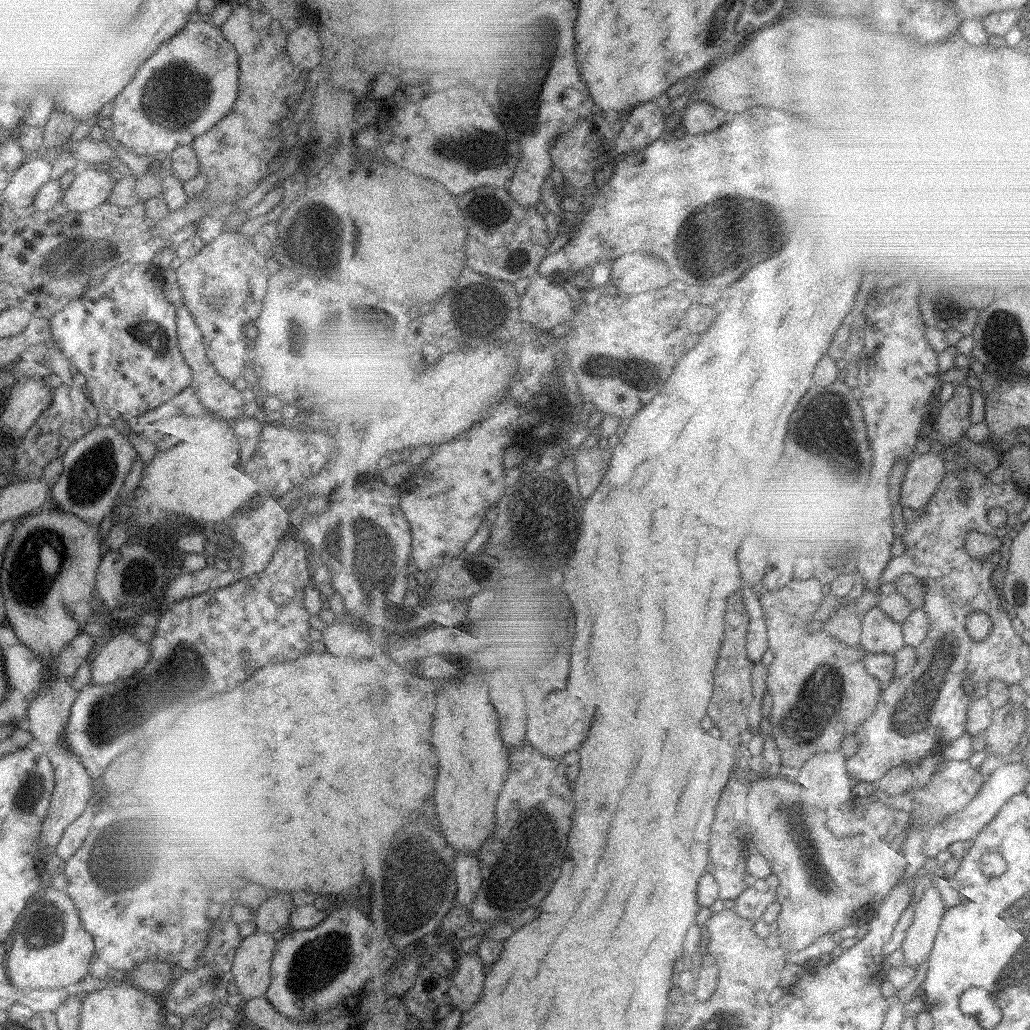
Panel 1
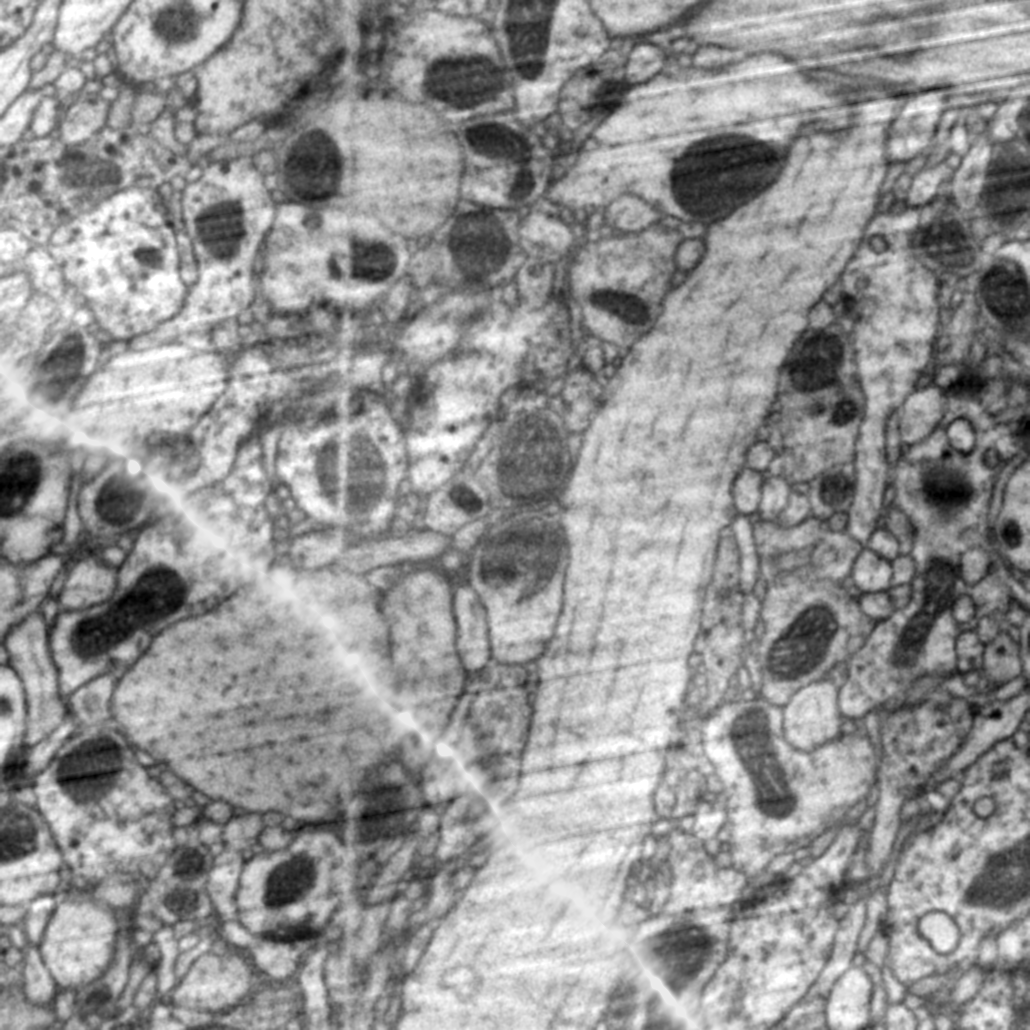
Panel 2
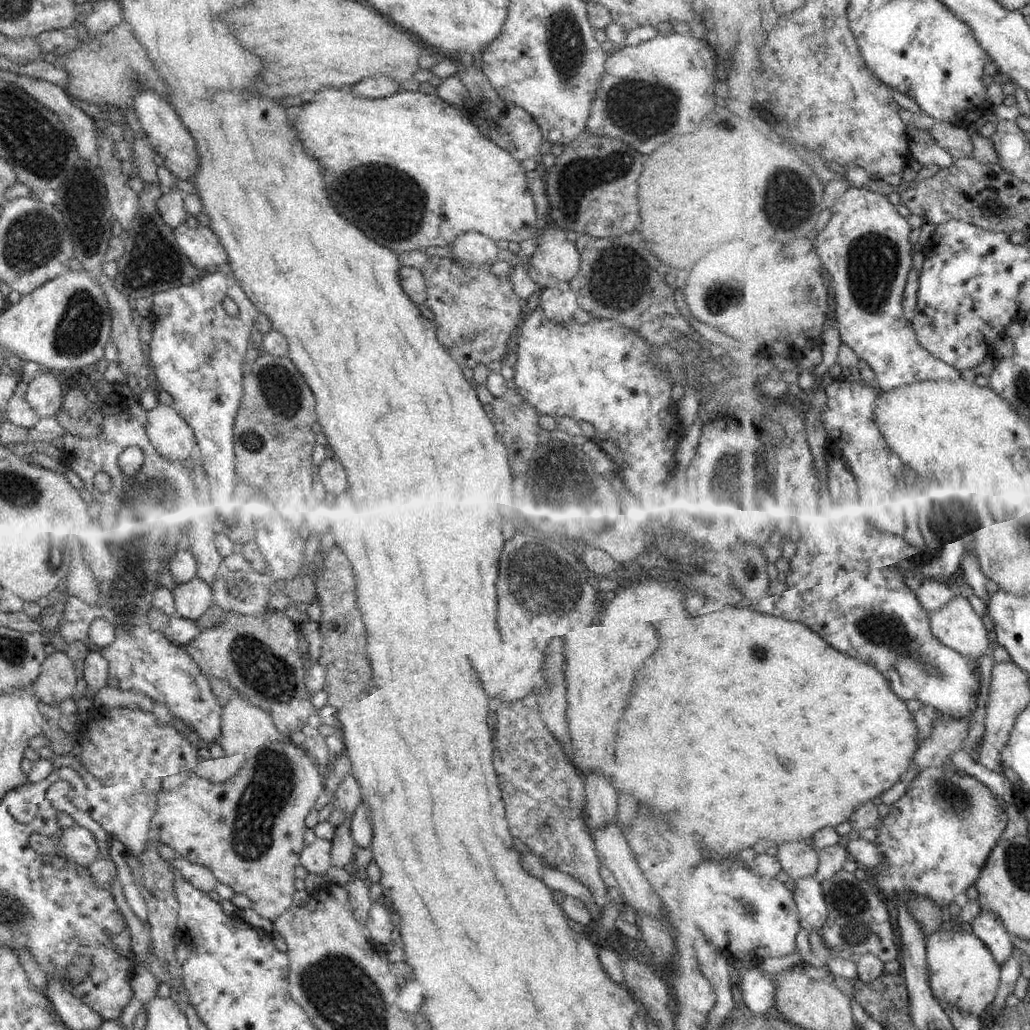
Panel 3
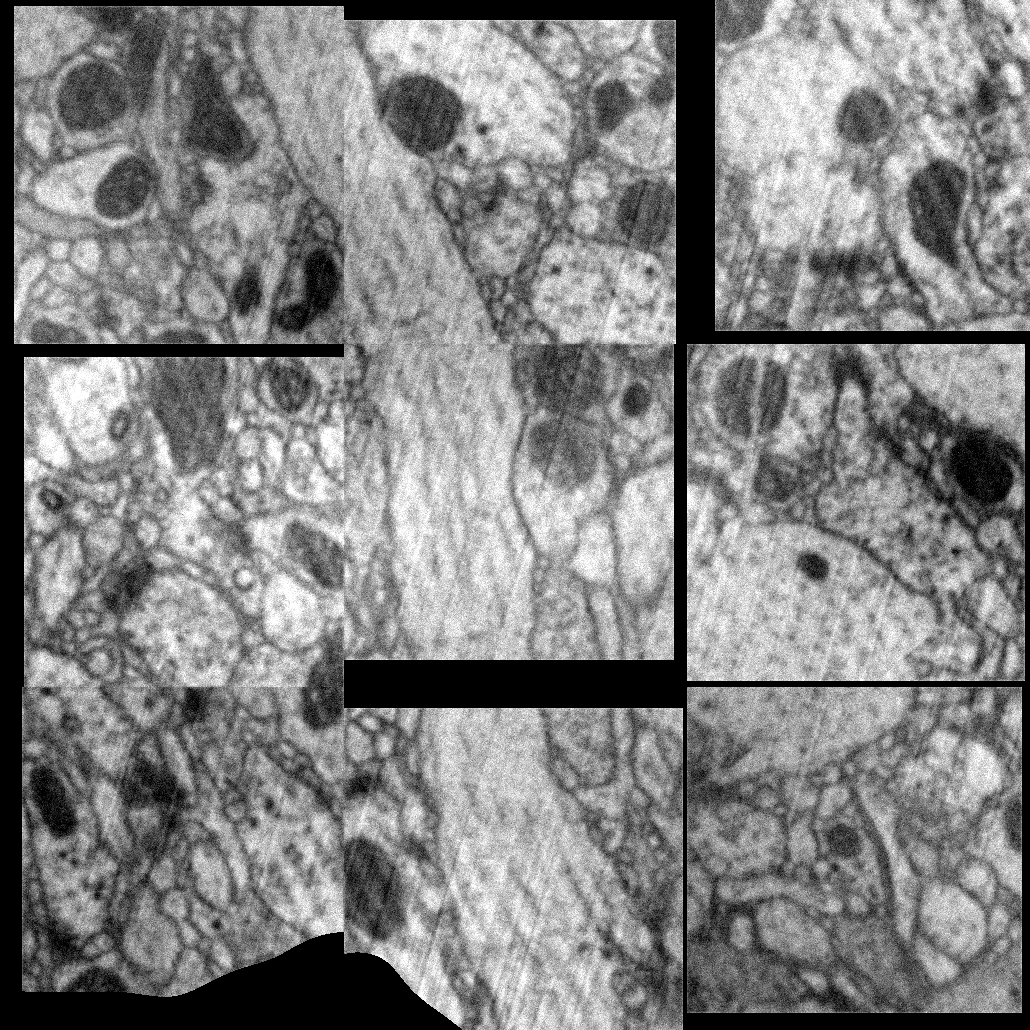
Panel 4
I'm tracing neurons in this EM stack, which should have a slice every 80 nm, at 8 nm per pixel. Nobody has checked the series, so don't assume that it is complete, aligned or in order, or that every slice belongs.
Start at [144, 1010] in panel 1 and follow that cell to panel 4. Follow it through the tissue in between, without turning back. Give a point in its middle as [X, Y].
[951, 917]

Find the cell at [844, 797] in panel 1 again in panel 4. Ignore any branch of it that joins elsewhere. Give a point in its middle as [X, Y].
[290, 619]

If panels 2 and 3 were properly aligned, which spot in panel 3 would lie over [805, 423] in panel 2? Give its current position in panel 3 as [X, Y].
[286, 450]

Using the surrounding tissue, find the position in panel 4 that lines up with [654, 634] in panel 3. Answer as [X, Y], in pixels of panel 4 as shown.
[712, 536]

